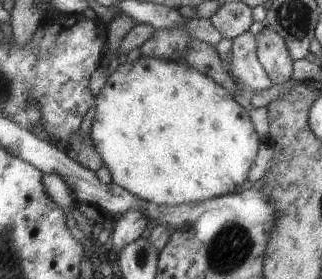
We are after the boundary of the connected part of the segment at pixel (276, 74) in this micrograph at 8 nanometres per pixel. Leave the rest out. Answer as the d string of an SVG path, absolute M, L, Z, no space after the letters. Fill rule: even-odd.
M264 28L254 35L256 40L256 55L260 66L268 76L271 84L285 84L292 74L292 58L284 44L284 40L272 32L270 28Z

